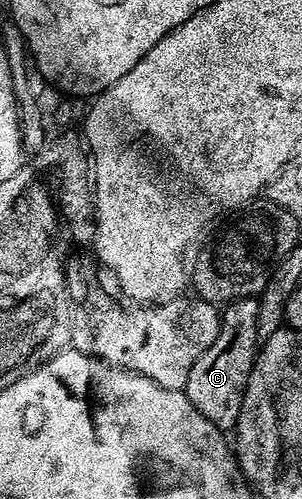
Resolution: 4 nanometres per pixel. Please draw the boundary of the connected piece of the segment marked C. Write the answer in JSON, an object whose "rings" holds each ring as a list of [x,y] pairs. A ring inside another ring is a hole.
{"rings":[[[242,297],[236,301],[228,301],[222,306],[219,319],[217,339],[203,352],[201,359],[193,363],[193,371],[189,371],[187,388],[188,399],[216,425],[220,431],[234,430],[239,423],[243,410],[243,396],[255,366],[256,356],[261,348],[261,338],[257,327],[258,300],[254,297]]]}

